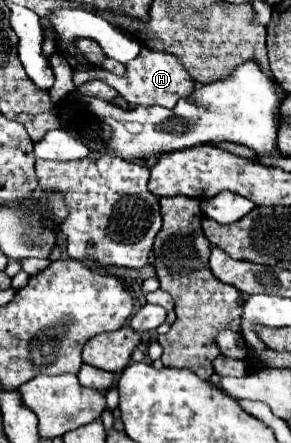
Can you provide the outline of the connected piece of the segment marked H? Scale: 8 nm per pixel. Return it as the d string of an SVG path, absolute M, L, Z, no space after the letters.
M143 46L141 54L133 62L129 62L129 66L125 66L125 76L113 76L111 72L105 72L101 68L83 70L83 72L75 70L75 74L73 74L75 86L85 84L85 80L103 80L103 82L107 82L131 106L159 104L163 108L173 108L177 104L177 100L181 100L181 98L191 100L193 90L197 88L197 82L187 74L187 70L183 68L183 62L177 56L167 54L167 52L155 52L155 50L149 50L147 46Z

